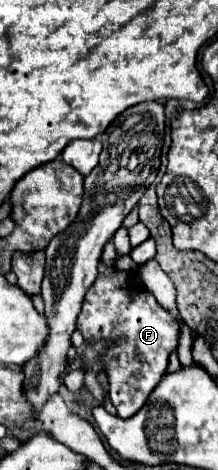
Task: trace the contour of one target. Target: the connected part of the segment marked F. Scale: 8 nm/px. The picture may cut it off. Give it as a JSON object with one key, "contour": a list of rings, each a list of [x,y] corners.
{"contour":[[[99,265],[99,277],[83,299],[83,309],[77,317],[77,329],[85,339],[109,337],[115,343],[103,355],[109,377],[109,399],[117,407],[121,419],[135,415],[149,393],[167,371],[171,351],[177,349],[179,325],[147,291],[129,291],[129,275],[117,269]]]}

